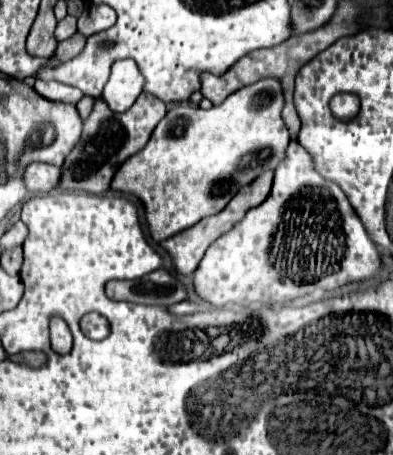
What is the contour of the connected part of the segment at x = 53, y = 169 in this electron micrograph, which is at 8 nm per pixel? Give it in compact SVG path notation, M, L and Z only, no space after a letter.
M31 164L25 172L25 182L31 194L47 194L61 182L61 168L53 164Z

